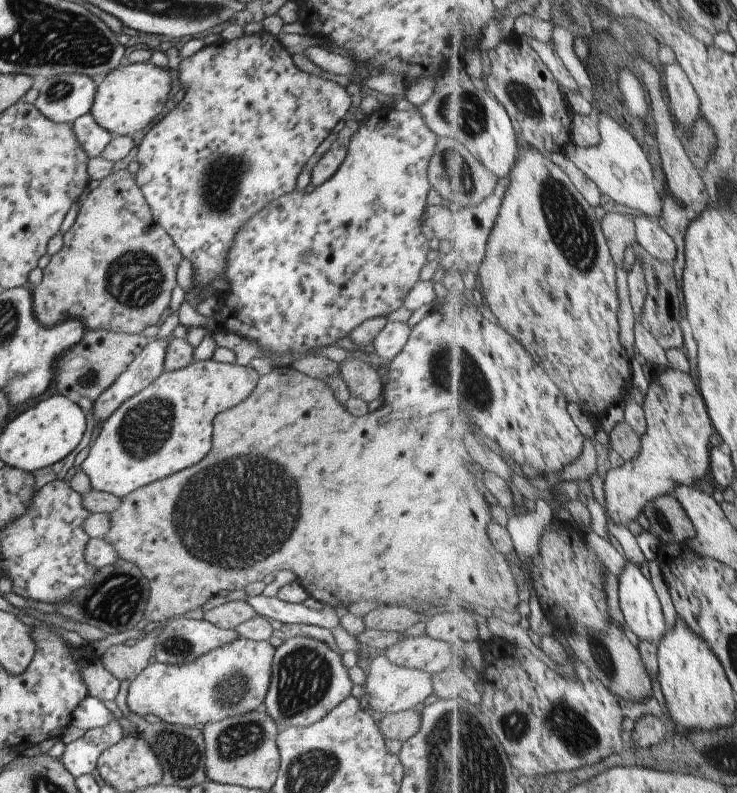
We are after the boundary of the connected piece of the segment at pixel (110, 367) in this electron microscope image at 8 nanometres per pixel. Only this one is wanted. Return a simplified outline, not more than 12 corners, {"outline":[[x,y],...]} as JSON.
{"outline":[[85,331],[55,358],[58,394],[94,401],[148,340]]}

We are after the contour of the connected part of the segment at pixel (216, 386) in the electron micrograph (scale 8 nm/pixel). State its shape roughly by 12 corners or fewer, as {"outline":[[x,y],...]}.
{"outline":[[248,366],[162,371],[106,418],[78,468],[120,499],[195,464]]}

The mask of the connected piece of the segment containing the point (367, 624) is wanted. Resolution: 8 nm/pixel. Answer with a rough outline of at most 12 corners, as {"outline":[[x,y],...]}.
{"outline":[[376,606],[364,629],[403,632],[418,621],[405,606]]}

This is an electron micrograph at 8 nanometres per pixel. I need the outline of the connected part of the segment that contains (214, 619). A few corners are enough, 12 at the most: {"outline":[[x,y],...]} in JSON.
{"outline":[[229,600],[203,612],[220,629],[234,629],[257,616],[241,600]]}

